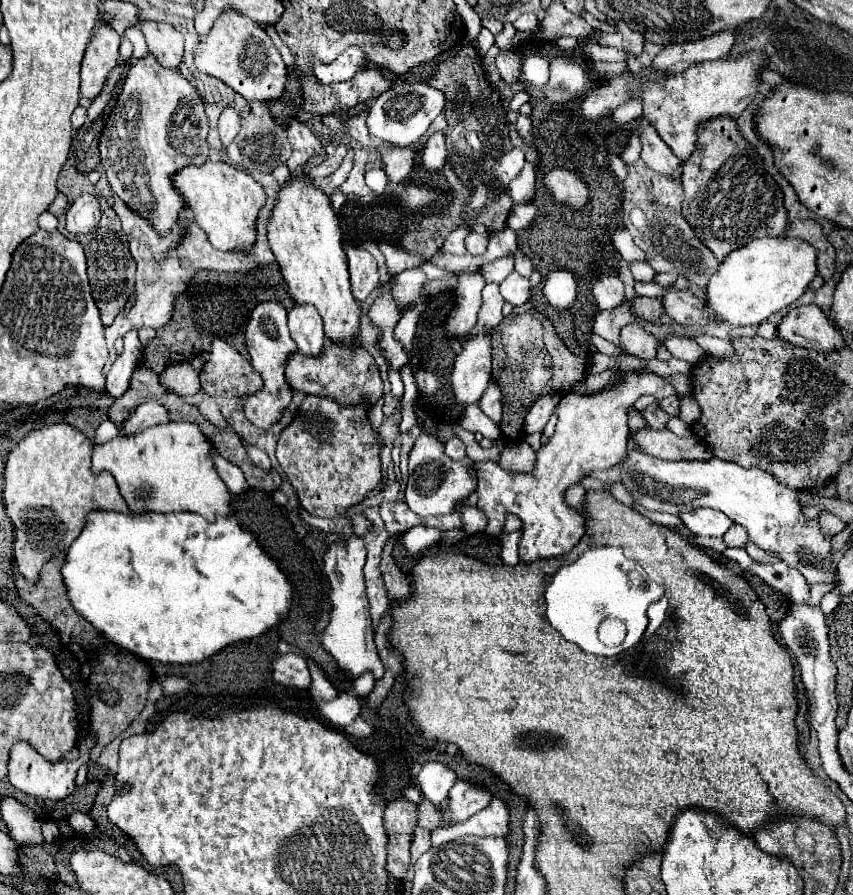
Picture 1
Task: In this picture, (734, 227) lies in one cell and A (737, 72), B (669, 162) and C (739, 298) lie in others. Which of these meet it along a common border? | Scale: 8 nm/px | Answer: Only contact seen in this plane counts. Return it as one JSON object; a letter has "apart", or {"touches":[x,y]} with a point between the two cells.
{"A":{"touches":[703,123]},"B":{"touches":[680,169]},"C":{"touches":[750,241]}}

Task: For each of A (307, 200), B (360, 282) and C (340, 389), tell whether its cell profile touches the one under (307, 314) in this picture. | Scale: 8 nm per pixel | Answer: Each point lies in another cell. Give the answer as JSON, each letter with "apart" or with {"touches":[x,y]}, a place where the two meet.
{"A":{"touches":[318,313]},"B":"apart","C":{"touches":[311,355]}}

